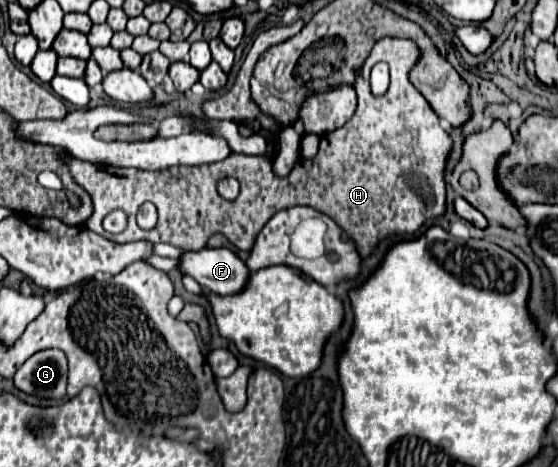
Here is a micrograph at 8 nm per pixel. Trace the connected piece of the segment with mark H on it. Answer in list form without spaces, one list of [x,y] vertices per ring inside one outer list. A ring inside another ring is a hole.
[[[382,38],[376,42],[354,80],[358,114],[346,126],[324,134],[318,154],[312,160],[298,160],[284,178],[274,174],[272,156],[266,154],[246,156],[232,152],[216,164],[202,164],[200,168],[170,166],[156,172],[66,158],[64,164],[70,168],[74,182],[92,198],[94,212],[84,222],[84,228],[118,244],[148,240],[166,242],[182,250],[204,248],[208,238],[220,232],[238,250],[250,250],[258,230],[276,212],[292,206],[310,206],[330,216],[362,256],[370,254],[386,236],[414,234],[428,218],[444,212],[444,164],[452,144],[430,104],[408,80],[414,60],[418,60],[418,48],[410,40]],[[376,62],[390,66],[390,88],[384,96],[370,94],[368,78]],[[224,176],[240,180],[240,194],[232,202],[220,198],[216,192],[216,182]],[[142,202],[152,202],[158,210],[158,224],[152,230],[142,230],[136,224],[136,210]],[[116,208],[128,216],[128,226],[120,236],[108,234],[102,228],[104,216]]]

